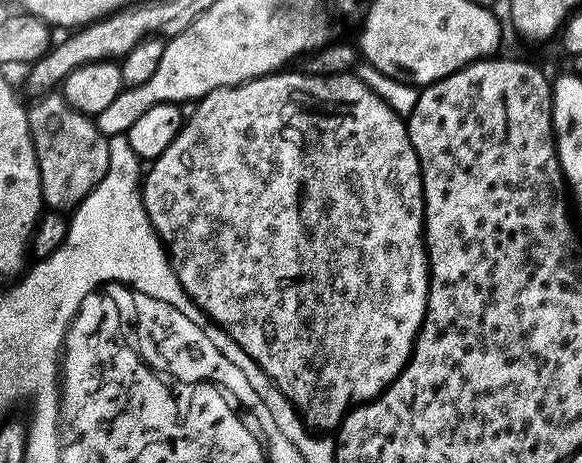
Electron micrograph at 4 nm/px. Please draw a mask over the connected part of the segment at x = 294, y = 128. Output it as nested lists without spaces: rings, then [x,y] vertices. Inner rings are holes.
[[[280,70],[269,76],[258,76],[256,80],[251,80],[247,84],[237,86],[221,87],[213,90],[209,95],[203,97],[195,105],[195,113],[186,117],[182,130],[177,134],[177,138],[153,161],[150,161],[148,170],[141,180],[141,191],[143,194],[143,205],[147,211],[148,218],[155,225],[159,239],[162,240],[166,253],[171,259],[172,269],[176,272],[180,280],[180,286],[186,299],[190,303],[197,305],[203,314],[210,318],[212,324],[223,329],[253,362],[267,375],[274,384],[279,387],[281,394],[295,407],[295,411],[303,417],[304,424],[311,430],[327,430],[323,428],[338,429],[339,423],[347,417],[347,413],[352,408],[366,404],[368,400],[374,400],[394,382],[401,374],[401,370],[407,365],[411,358],[411,350],[415,346],[415,337],[419,335],[419,328],[423,324],[423,315],[427,313],[427,288],[431,285],[429,275],[429,265],[427,262],[427,246],[425,243],[425,233],[423,230],[423,175],[419,169],[419,159],[415,153],[415,148],[409,142],[409,134],[404,117],[388,106],[376,92],[371,92],[369,86],[365,86],[359,81],[358,75],[348,74],[345,76],[305,76],[298,70]]]

